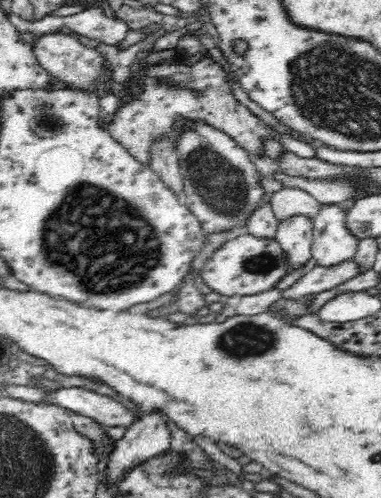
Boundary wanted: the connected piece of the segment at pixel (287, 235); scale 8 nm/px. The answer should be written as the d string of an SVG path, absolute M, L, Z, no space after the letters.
M304 213L279 220L275 237L290 252L295 268L300 268L311 258L313 232L313 218Z

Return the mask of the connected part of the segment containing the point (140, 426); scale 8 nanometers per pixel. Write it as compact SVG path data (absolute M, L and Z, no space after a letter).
M150 408L142 414L136 414L109 461L103 463L103 466L107 466L107 471L102 470L104 480L115 482L124 469L168 450L175 441L168 419L160 408Z

